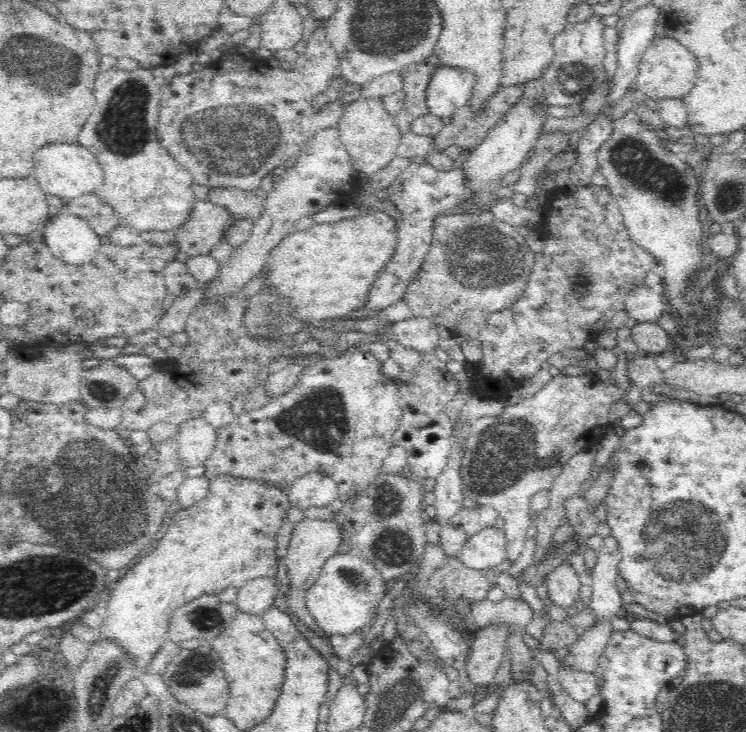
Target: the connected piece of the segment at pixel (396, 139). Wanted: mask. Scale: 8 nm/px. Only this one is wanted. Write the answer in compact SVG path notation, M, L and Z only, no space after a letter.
M361 97L356 102L351 102L342 112L342 118L338 122L339 137L349 152L355 175L375 174L396 157L401 143L400 129L396 125L395 115L385 108L382 97Z

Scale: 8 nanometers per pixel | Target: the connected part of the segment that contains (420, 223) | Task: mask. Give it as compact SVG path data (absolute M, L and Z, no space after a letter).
M411 163L400 176L386 187L389 201L396 205L402 222L399 225L397 254L387 262L385 270L378 274L370 291L369 303L362 309L381 310L404 298L409 283L416 277L433 243L435 220L446 210L460 208L475 197L467 185L466 173L456 167L450 172L440 172L428 163Z

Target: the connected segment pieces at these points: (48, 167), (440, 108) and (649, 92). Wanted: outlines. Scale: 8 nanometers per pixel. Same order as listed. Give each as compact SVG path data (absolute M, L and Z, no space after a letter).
M48 144L46 148L40 148L40 152L34 156L34 176L44 192L58 196L63 201L96 192L104 180L102 168L98 160L94 160L94 154L80 144Z
M436 68L426 94L429 112L438 118L451 117L470 101L474 84L474 75L464 68Z
M656 36L642 58L634 88L656 102L666 98L682 98L690 92L690 88L694 88L698 72L696 64L696 56L678 40Z

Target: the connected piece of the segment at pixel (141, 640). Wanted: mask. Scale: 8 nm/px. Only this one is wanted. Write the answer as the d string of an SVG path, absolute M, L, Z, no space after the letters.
M234 475L215 476L210 480L208 497L194 505L181 509L172 518L166 536L160 540L156 550L150 550L130 572L118 580L108 602L108 616L100 638L116 640L116 644L132 656L138 670L146 670L152 658L168 640L168 616L177 608L204 595L219 595L226 588L242 588L255 577L277 574L277 535L287 520L289 496L278 488L268 487L262 482L254 482Z

